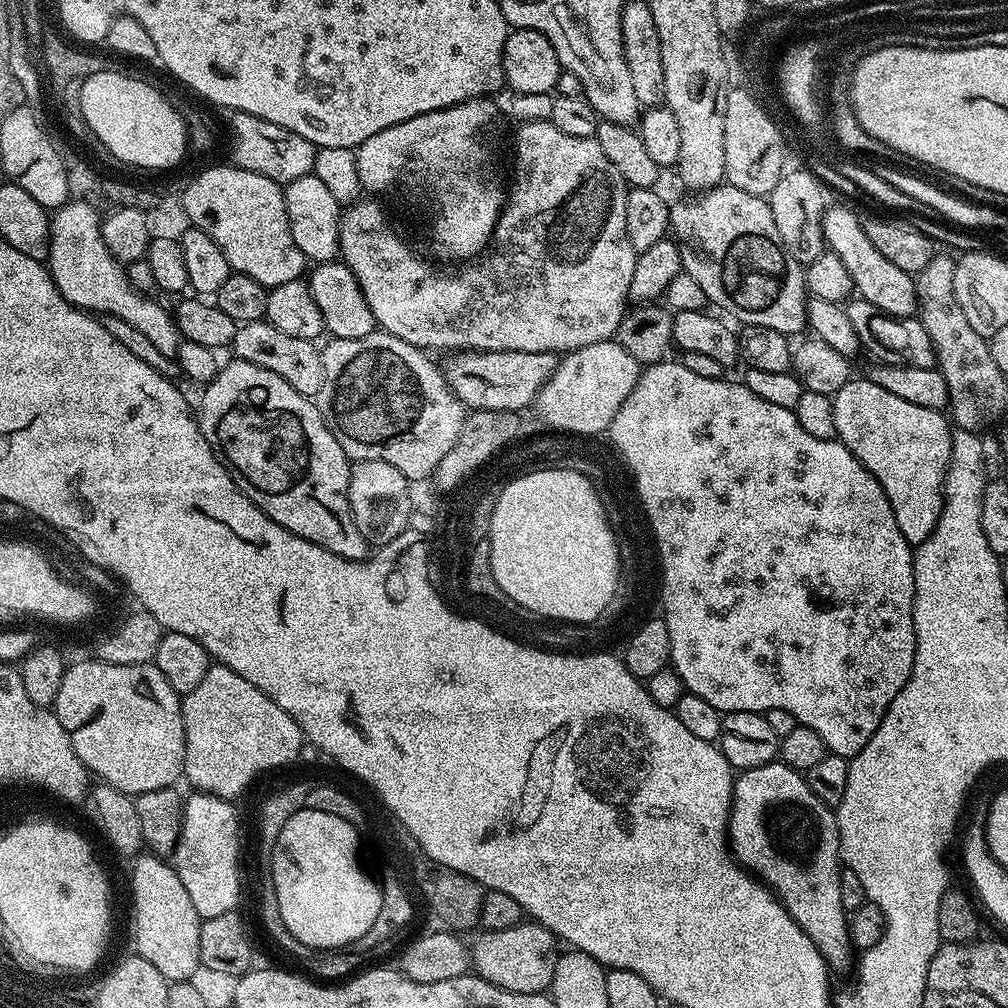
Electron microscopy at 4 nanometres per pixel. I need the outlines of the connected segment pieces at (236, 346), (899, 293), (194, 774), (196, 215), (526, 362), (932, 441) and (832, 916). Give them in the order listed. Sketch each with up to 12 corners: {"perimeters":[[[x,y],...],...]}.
{"perimeters":[[[267,319],[239,325],[230,345],[315,397],[321,349],[282,334]],[[848,208],[824,209],[824,242],[862,299],[917,315],[913,273],[874,250]],[[225,664],[183,697],[183,779],[235,801],[298,722]],[[228,162],[182,195],[233,272],[271,290],[305,275],[284,188]],[[554,352],[452,354],[442,371],[465,409],[523,413]],[[866,378],[832,397],[836,435],[909,544],[944,510],[949,417]],[[783,762],[732,785],[726,839],[836,977],[854,968],[835,811]]]}

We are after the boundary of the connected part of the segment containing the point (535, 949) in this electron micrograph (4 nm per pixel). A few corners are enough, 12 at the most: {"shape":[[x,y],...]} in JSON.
{"shape":[[521,922],[470,948],[475,975],[502,990],[551,989],[558,941]]}

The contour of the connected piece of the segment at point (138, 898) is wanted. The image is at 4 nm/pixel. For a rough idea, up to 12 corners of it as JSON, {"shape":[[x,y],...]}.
{"shape":[[136,856],[136,944],[165,980],[201,966],[194,910],[167,859]]}

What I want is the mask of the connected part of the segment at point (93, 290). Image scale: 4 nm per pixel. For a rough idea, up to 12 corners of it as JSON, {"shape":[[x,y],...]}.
{"shape":[[55,209],[46,267],[89,314],[121,316],[160,353],[182,337],[173,313],[131,284],[101,213]]}

